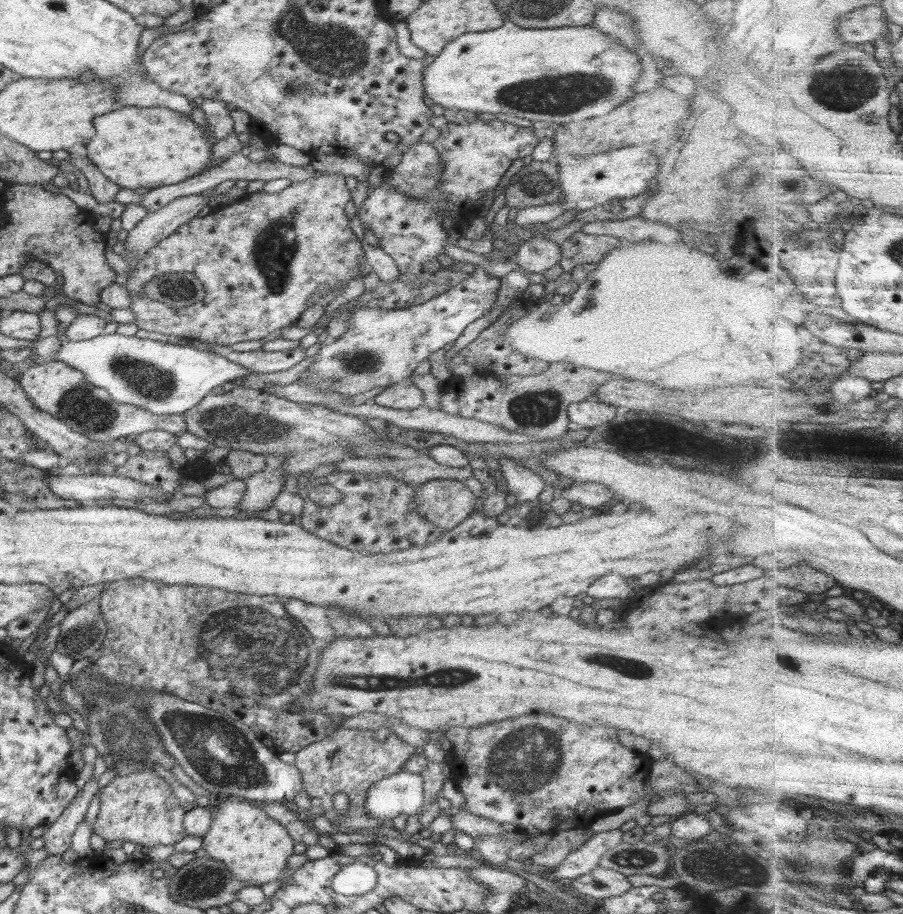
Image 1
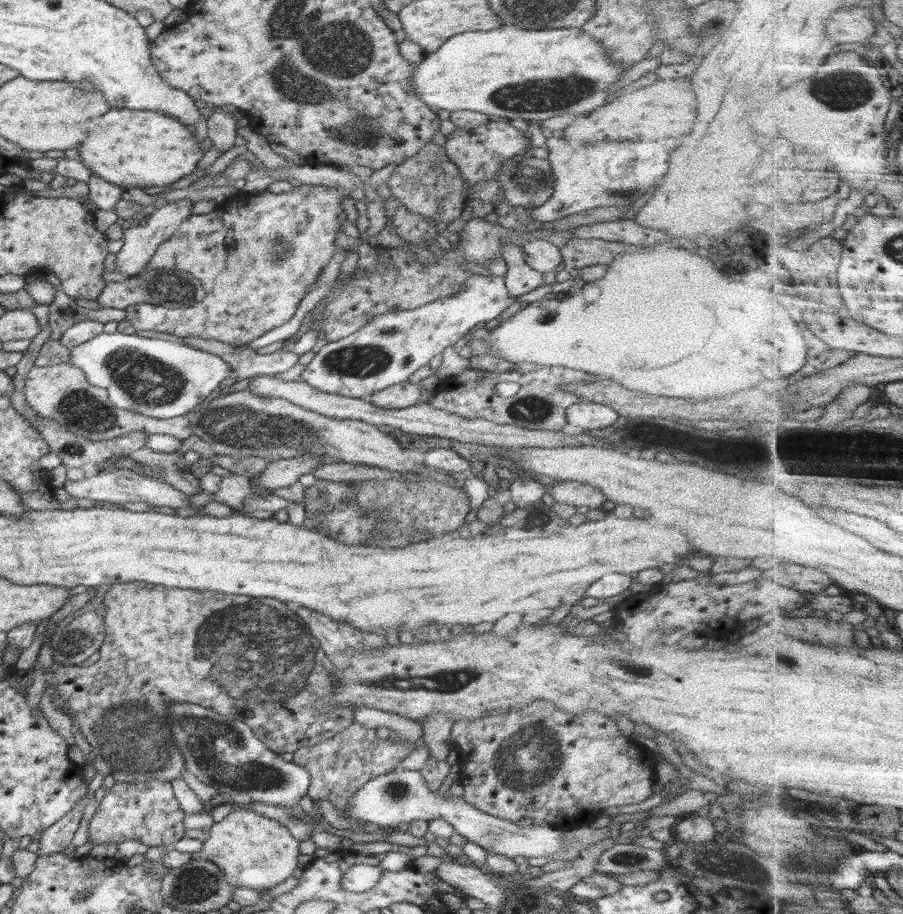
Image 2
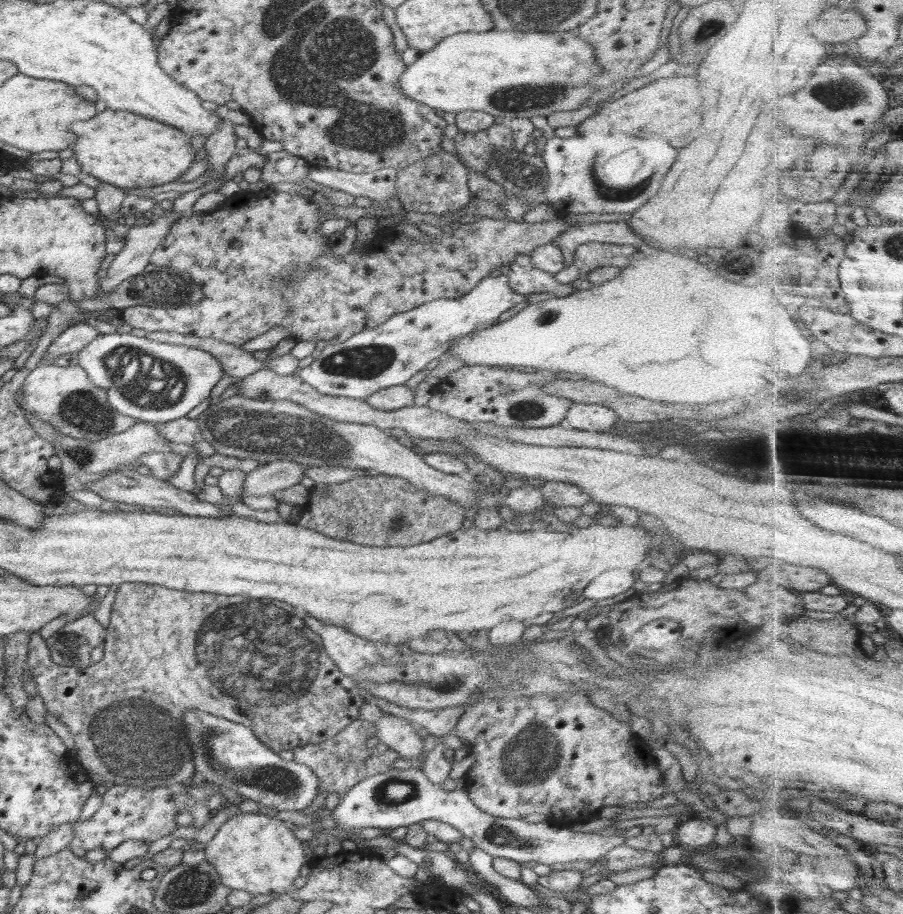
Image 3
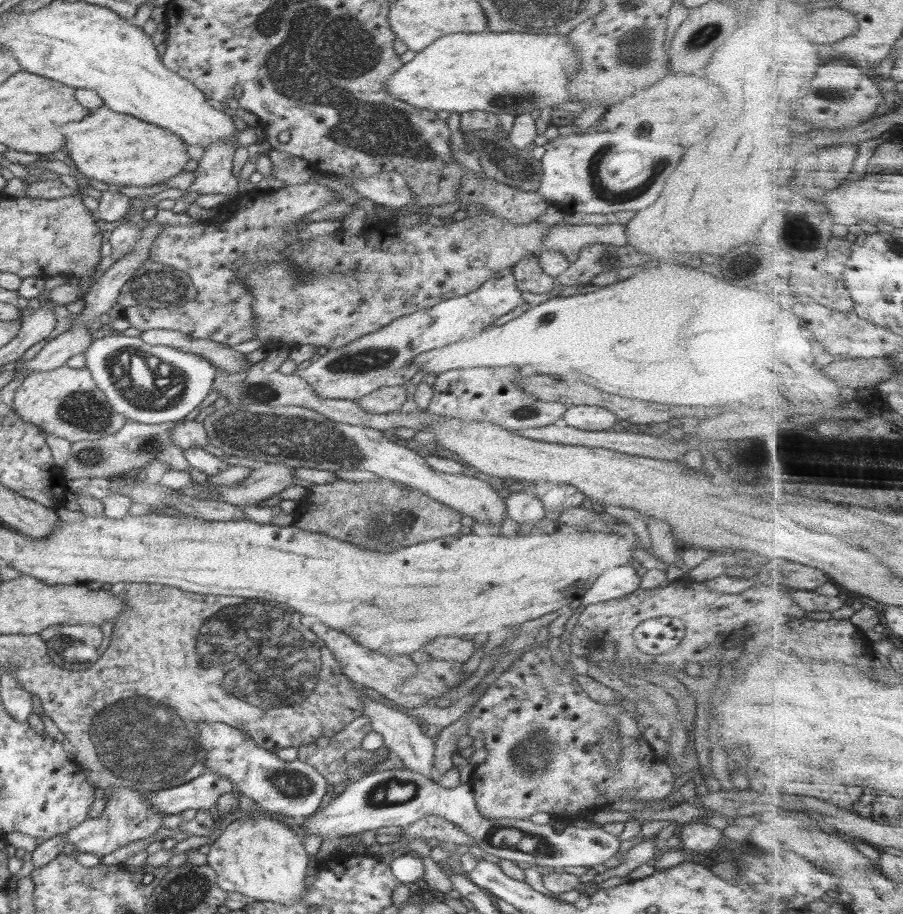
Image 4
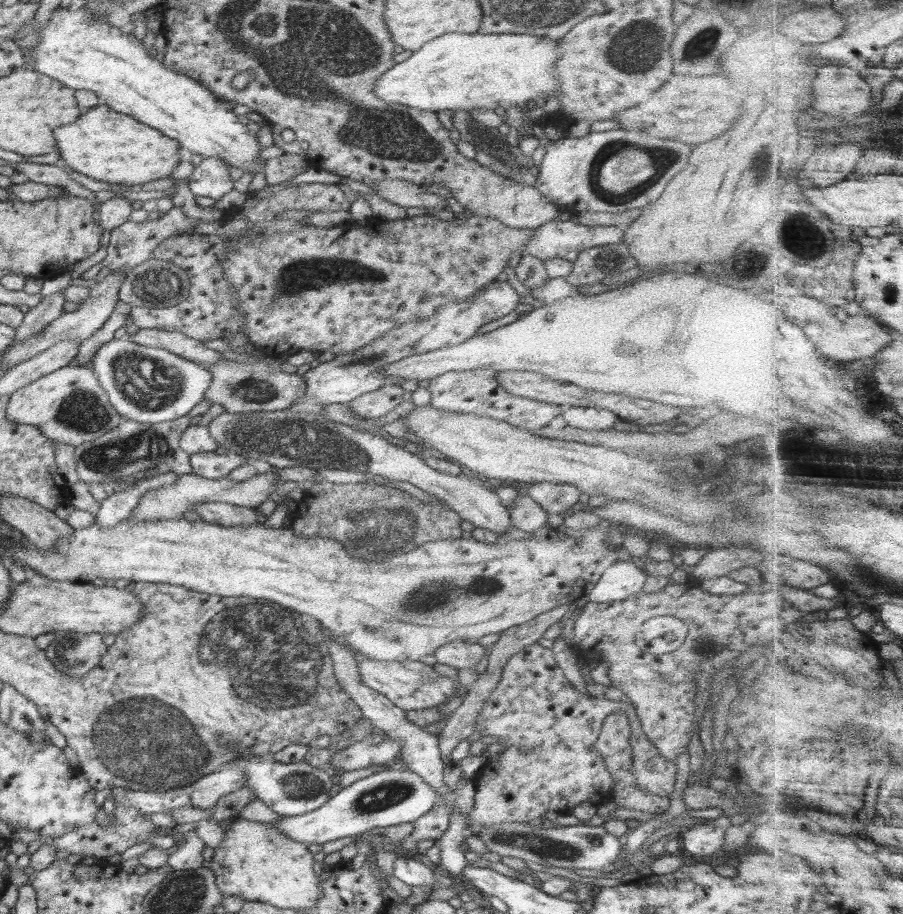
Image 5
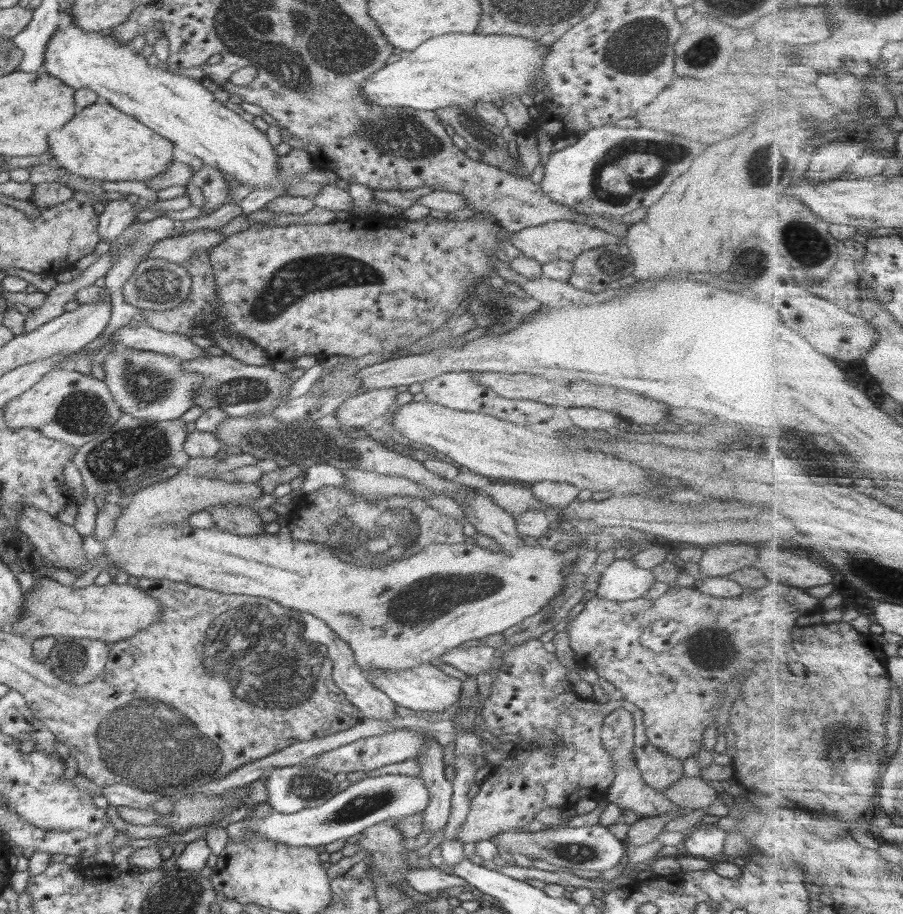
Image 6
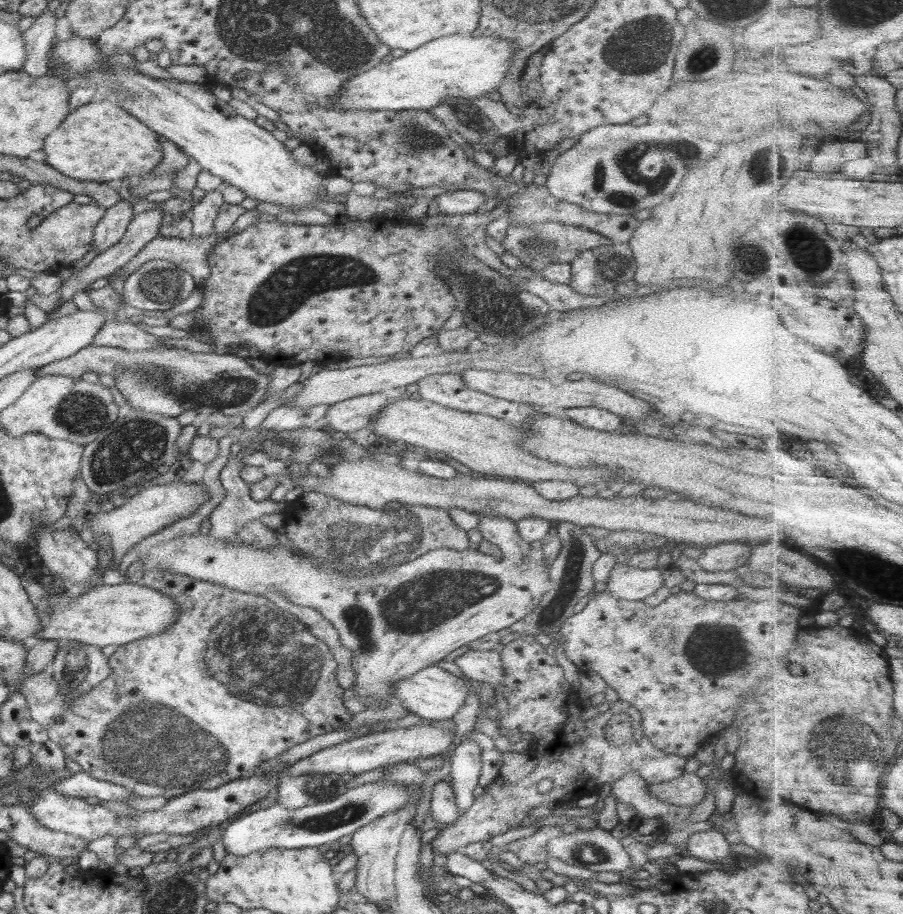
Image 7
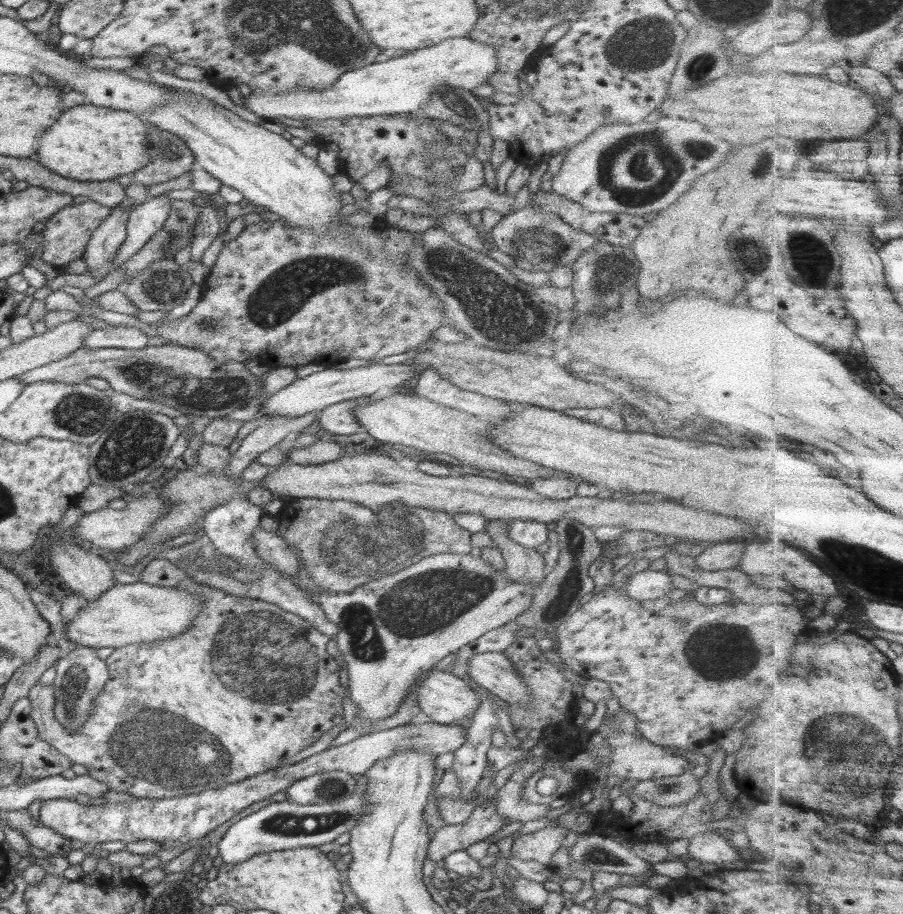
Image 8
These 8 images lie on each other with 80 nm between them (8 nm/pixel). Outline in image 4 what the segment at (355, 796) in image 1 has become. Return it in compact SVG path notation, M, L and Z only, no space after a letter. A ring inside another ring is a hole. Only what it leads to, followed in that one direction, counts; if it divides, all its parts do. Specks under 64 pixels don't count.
M364 714L356 718L356 720L349 722L340 732L337 732L331 737L329 744L325 748L317 747L315 743L297 747L297 759L305 761L310 766L313 766L327 780L330 787L338 784L345 784L345 782L356 781L359 777L362 777L365 772L369 774L371 768L375 768L377 763L384 761L370 759L365 763L356 763L353 765L345 759L345 756L347 756L350 750L361 746L364 736L372 732L372 730L373 726L371 725L370 717Z

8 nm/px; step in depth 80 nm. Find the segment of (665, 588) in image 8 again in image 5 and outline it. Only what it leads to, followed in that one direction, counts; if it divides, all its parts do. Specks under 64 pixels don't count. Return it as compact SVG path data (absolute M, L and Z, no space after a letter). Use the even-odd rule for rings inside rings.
M632 562L611 565L588 594L589 602L616 602L644 591L648 574Z

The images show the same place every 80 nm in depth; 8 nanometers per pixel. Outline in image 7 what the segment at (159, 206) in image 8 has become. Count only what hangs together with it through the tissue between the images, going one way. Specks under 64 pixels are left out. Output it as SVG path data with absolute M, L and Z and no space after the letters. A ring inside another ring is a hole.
M150 210L142 214L134 214L133 219L130 221L124 236L115 245L110 246L104 252L94 257L90 263L83 267L80 271L76 271L67 281L64 281L59 289L61 298L71 300L79 290L86 290L98 278L110 277L116 270L128 264L139 250L142 250L148 242L154 237L160 236L159 229L163 219L168 219L166 212L163 210Z

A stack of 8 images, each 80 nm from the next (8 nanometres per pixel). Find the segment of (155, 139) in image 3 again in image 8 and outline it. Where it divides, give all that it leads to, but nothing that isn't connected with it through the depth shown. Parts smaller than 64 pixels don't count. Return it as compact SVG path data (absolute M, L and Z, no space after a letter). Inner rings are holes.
M92 104L74 106L60 114L50 130L40 134L40 162L56 174L81 181L116 180L119 176L131 176L150 164L149 146L145 126L138 115L100 108Z

